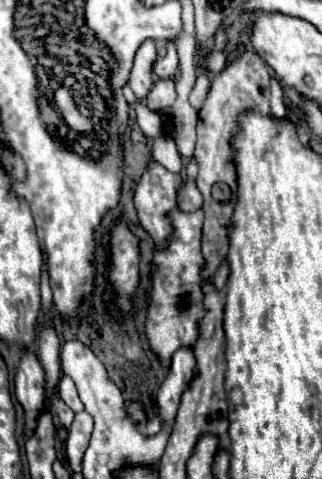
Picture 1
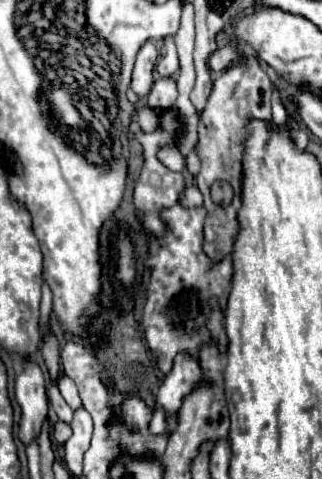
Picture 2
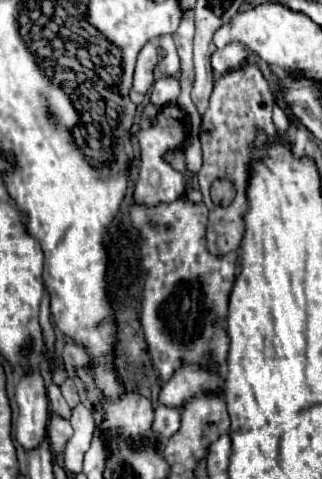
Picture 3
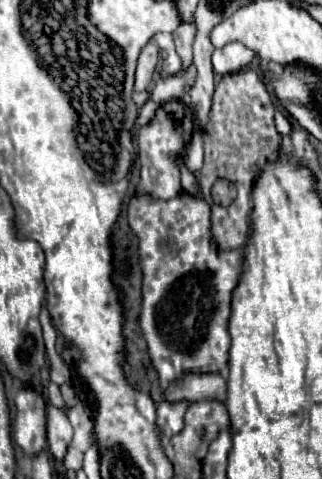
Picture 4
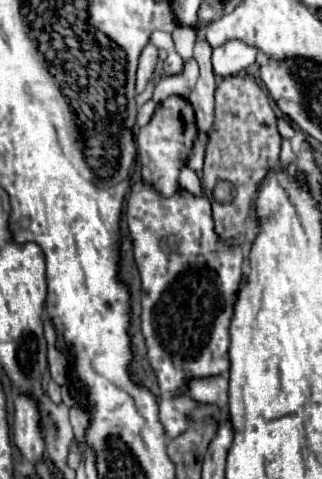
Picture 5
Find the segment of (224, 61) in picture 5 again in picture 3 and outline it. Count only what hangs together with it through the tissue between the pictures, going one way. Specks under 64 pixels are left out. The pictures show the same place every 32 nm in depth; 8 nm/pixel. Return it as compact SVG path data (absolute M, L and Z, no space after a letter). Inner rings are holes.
M230 42L228 46L224 46L222 50L216 50L210 58L210 64L214 68L216 74L224 74L232 68L238 68L246 62L248 58L248 52L246 48L240 44L240 42Z

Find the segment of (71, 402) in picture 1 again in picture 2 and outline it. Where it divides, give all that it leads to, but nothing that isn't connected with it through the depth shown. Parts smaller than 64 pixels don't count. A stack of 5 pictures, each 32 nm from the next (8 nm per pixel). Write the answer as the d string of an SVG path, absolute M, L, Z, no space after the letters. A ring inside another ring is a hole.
M64 376L64 378L58 382L58 388L60 388L62 398L66 400L66 404L68 404L72 410L82 408L82 402L80 402L80 396L78 396L78 390L76 390L76 384L74 384L70 378Z

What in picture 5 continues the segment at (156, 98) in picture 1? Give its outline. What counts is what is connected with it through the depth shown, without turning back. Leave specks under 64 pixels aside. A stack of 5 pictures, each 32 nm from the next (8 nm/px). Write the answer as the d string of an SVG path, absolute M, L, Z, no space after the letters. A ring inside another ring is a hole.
M192 58L190 62L186 62L184 70L176 76L164 76L158 80L156 88L154 88L154 96L152 100L156 104L160 104L162 100L166 100L168 96L188 96L188 92L194 88L198 78L198 64Z

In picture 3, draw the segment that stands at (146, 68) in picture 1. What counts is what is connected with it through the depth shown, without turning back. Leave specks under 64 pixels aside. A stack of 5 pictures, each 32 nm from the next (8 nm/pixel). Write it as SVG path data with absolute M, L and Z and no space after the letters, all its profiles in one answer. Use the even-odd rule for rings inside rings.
M146 44L138 54L138 62L136 62L136 70L134 70L134 82L132 82L132 88L138 94L150 92L150 86L154 84L156 64L158 64L158 48L152 44Z

